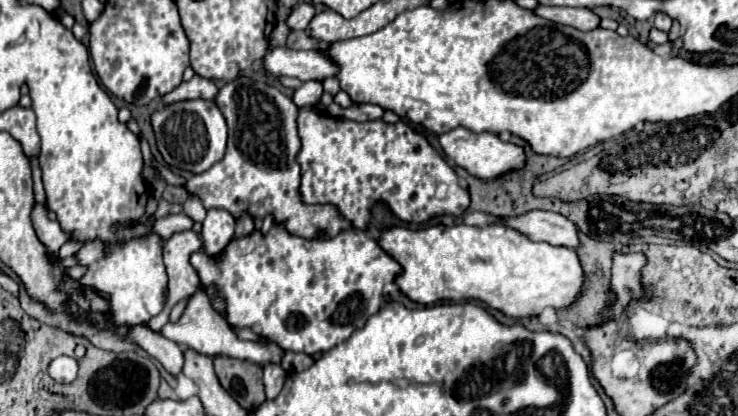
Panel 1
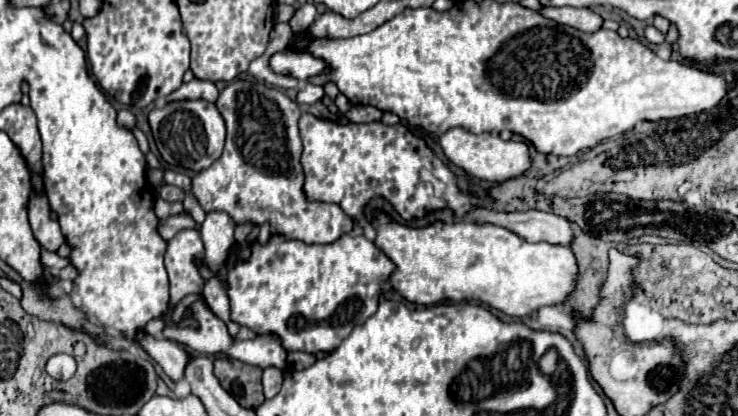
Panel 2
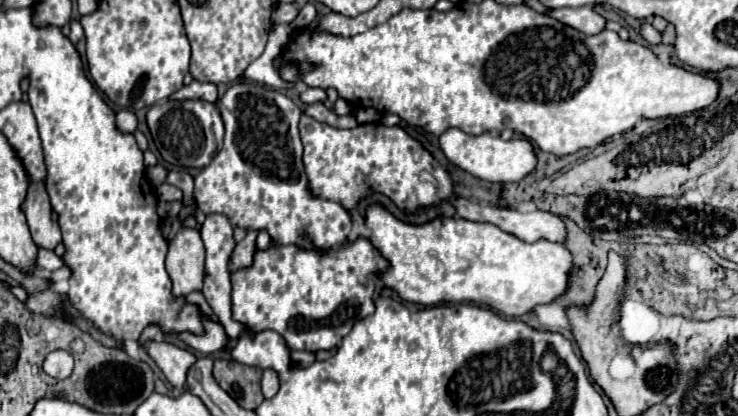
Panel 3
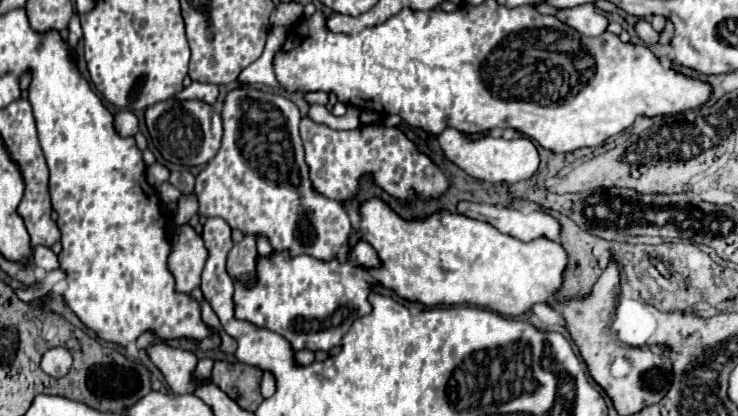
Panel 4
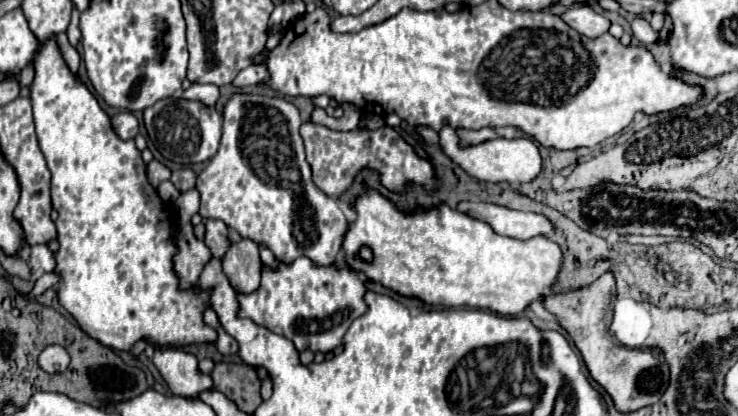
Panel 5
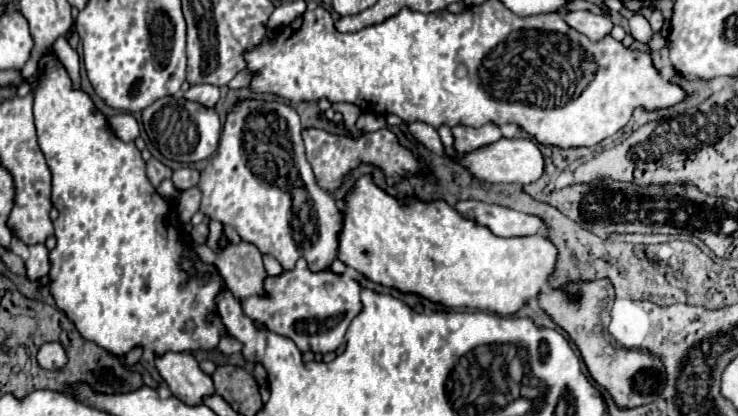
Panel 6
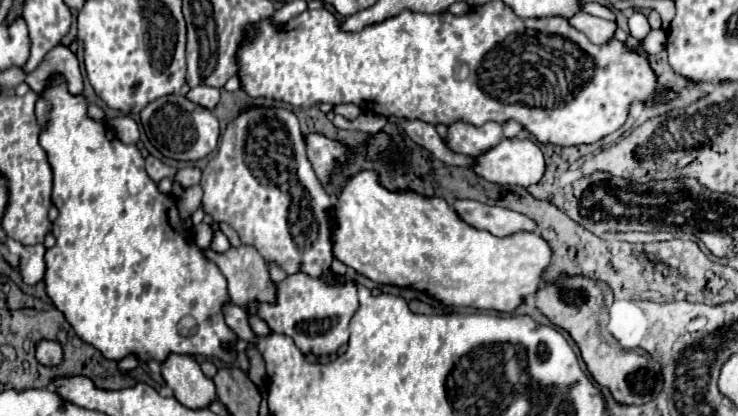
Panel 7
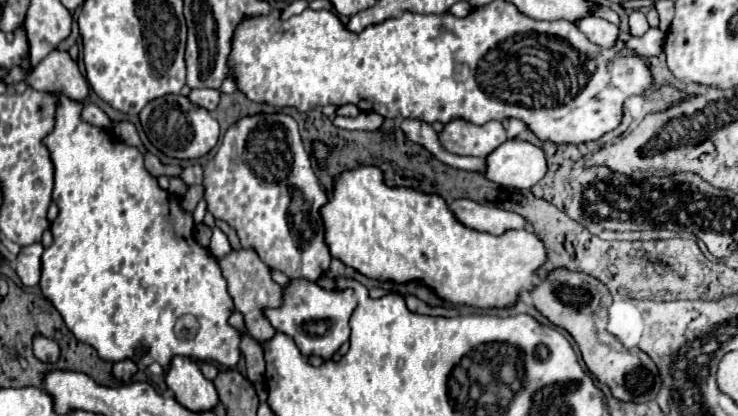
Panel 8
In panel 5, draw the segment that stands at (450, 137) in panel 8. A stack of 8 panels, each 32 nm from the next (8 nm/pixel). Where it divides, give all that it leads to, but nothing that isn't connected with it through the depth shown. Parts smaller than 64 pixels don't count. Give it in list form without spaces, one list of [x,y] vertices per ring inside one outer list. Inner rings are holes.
[[[490,126],[480,128],[480,130],[456,128],[456,134],[458,134],[458,140],[460,140],[460,146],[476,146],[476,144],[482,144],[482,142],[498,138],[496,128],[490,128]]]

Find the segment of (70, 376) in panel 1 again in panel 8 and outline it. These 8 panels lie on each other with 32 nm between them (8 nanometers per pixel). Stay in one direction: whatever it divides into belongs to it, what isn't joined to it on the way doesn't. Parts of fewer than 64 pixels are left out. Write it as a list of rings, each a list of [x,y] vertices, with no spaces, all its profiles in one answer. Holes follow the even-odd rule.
[[[36,334],[32,338],[32,350],[34,350],[36,358],[42,360],[42,362],[56,362],[58,356],[60,356],[58,344],[54,340],[50,340],[50,338],[40,336],[40,334]]]

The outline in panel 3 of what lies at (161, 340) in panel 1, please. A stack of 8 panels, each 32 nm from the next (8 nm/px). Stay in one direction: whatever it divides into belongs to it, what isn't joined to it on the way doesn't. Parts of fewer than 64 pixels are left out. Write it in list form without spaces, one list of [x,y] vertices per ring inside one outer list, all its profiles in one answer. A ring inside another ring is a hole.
[[[150,342],[146,350],[150,358],[156,362],[156,366],[164,372],[166,380],[174,388],[186,390],[186,376],[188,376],[188,370],[194,366],[196,356],[168,342]]]

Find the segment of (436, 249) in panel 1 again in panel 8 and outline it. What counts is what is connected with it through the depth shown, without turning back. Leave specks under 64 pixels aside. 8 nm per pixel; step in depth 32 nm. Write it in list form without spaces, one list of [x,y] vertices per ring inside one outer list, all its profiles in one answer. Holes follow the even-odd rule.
[[[358,166],[340,172],[332,182],[332,196],[320,208],[324,222],[324,242],[332,258],[374,280],[408,282],[422,280],[446,302],[468,304],[476,308],[512,306],[520,290],[532,290],[536,270],[544,264],[546,252],[540,238],[528,230],[506,230],[500,236],[478,232],[460,224],[438,194],[426,194],[414,188],[388,186],[376,166]]]

